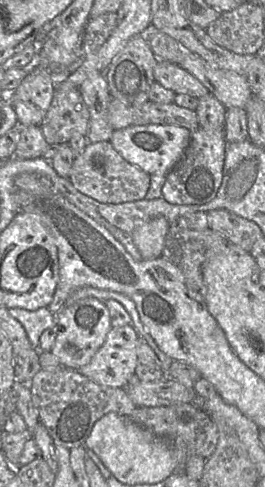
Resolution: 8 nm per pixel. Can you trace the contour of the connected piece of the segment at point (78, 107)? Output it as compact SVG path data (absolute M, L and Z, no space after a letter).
M70 82L55 84L54 95L40 125L47 144L67 144L74 136L87 135L90 113L80 89Z

